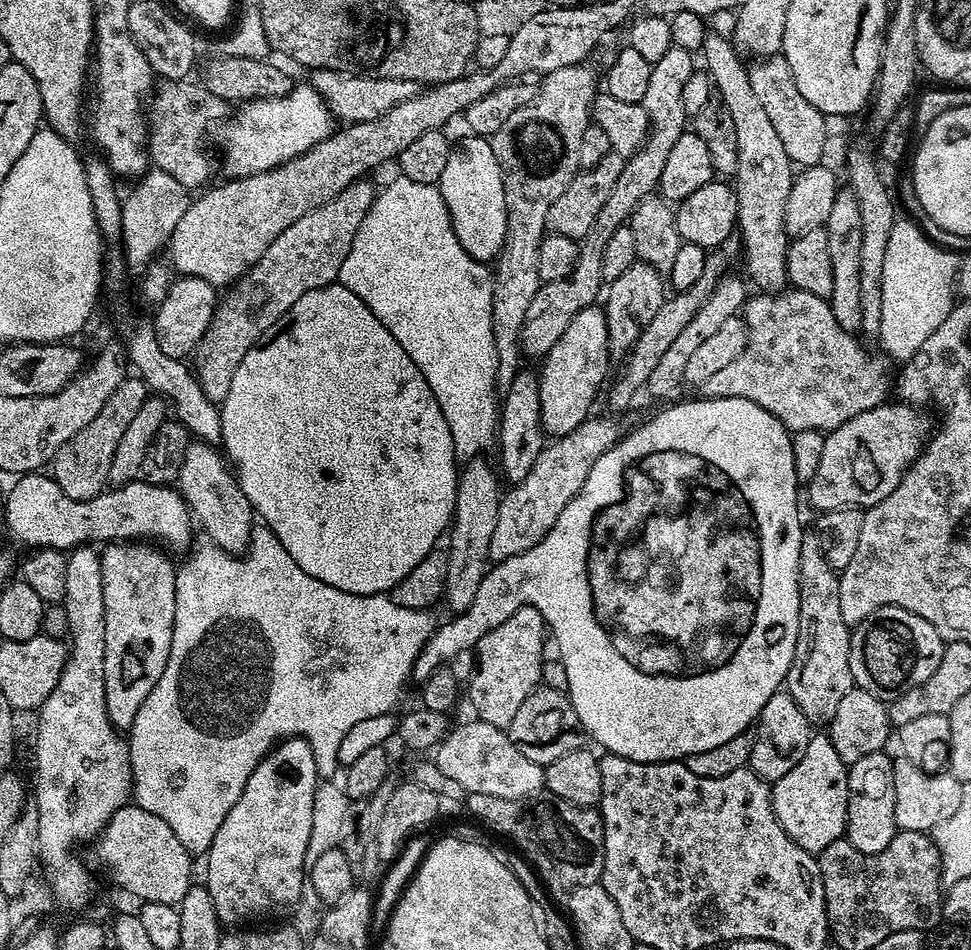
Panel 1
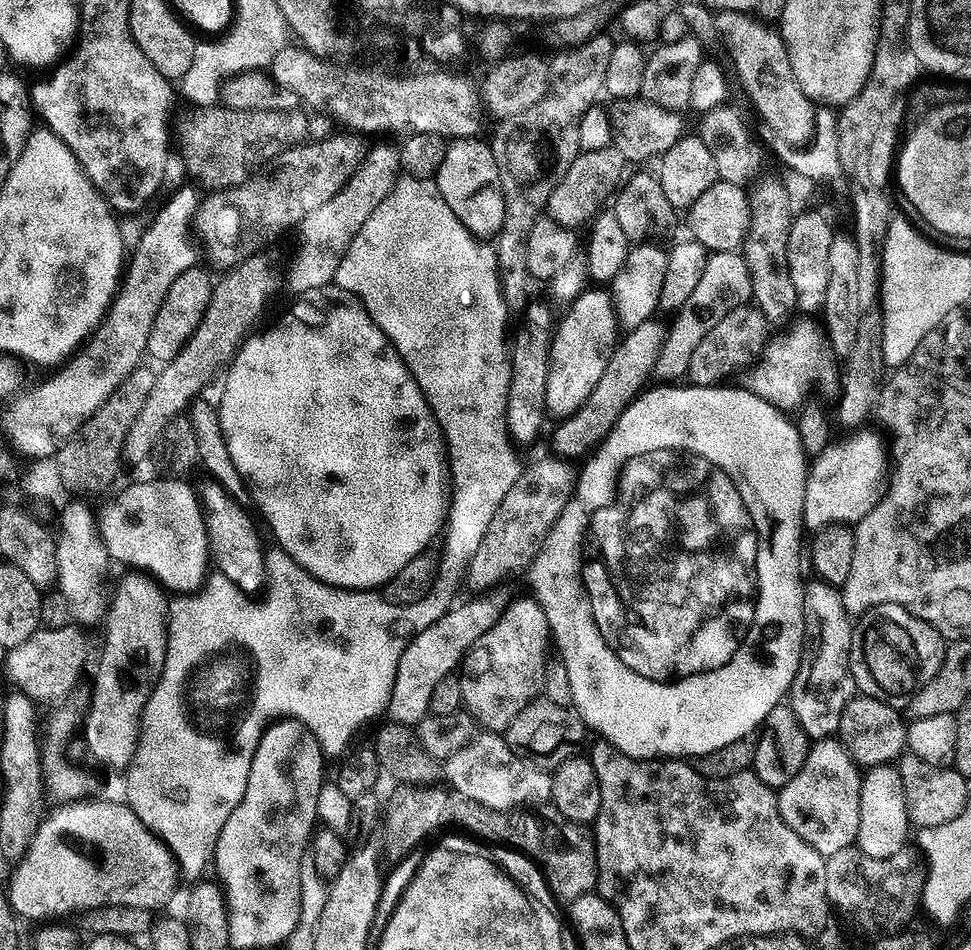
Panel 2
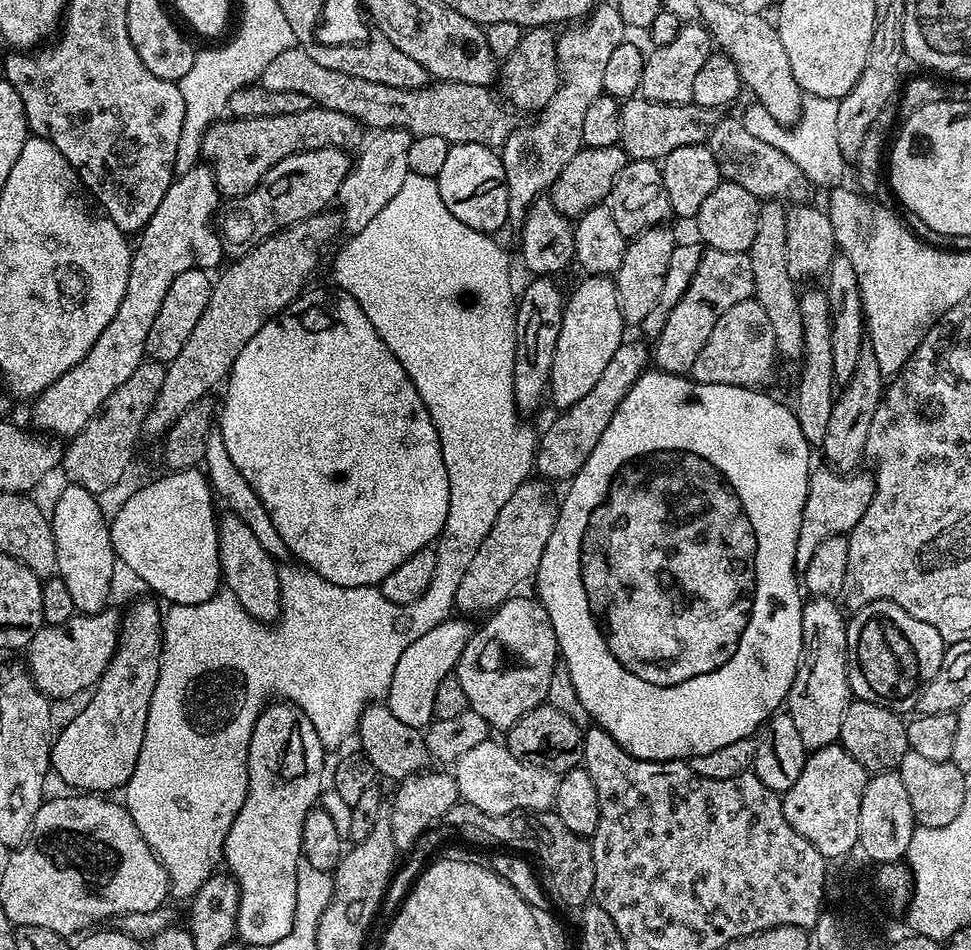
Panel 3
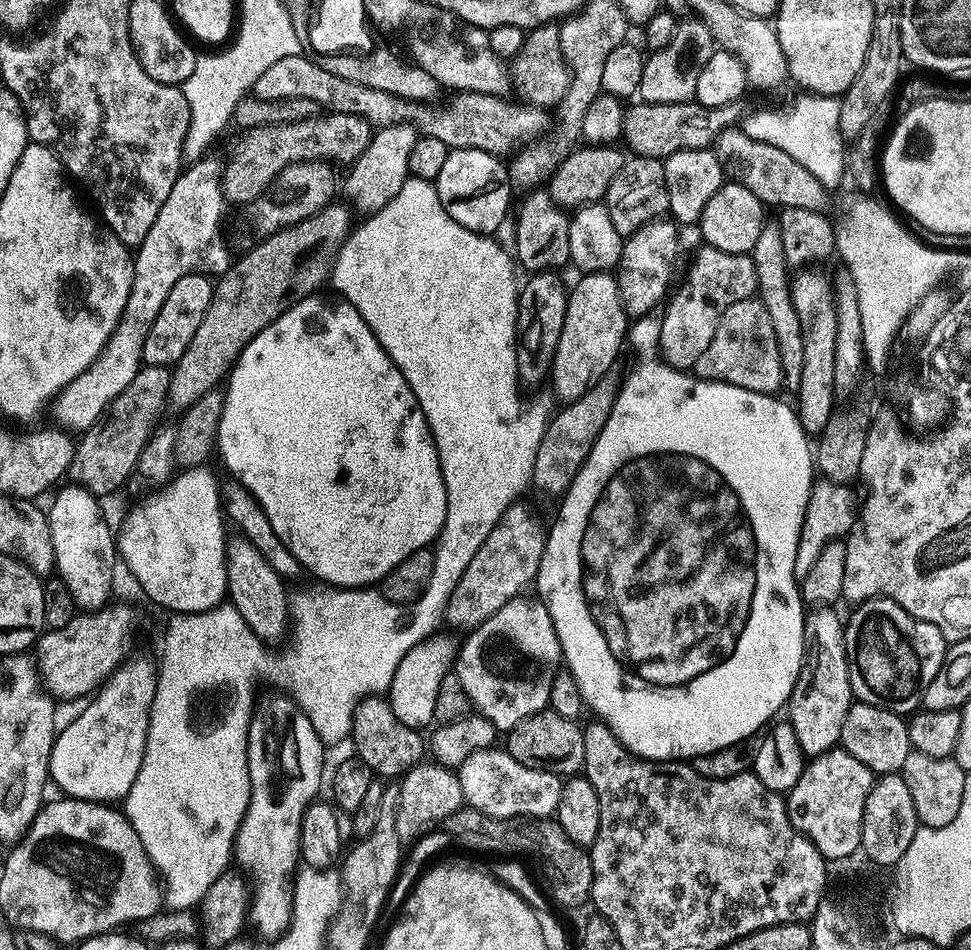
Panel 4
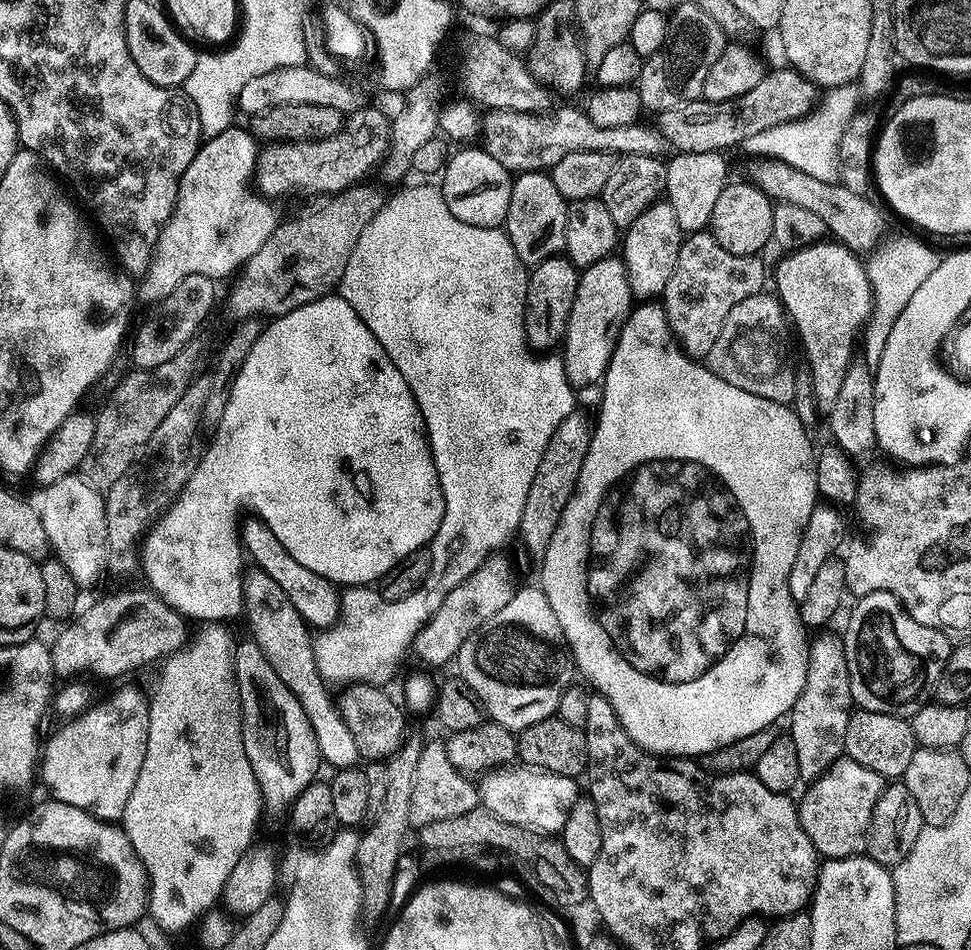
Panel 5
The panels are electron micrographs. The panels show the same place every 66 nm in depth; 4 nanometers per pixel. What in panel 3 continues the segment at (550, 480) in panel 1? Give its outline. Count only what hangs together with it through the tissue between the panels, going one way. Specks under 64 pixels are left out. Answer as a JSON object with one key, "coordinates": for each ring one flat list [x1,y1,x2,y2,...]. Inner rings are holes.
{"coordinates":[[529,478,510,494,510,502,498,510,494,526,478,546,462,582,458,582,455,607,464,612,495,610,517,591,523,580,531,581,542,562,546,542,556,524,557,501,552,501,552,492,535,478]]}

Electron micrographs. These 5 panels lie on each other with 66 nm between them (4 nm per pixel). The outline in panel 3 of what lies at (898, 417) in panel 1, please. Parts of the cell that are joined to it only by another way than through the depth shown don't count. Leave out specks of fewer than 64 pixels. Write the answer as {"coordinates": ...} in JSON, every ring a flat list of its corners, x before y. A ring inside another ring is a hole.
{"coordinates":[[823,466,811,473,808,478,808,493,802,510,802,522,798,534,798,546,796,547,796,566,803,570,810,566,814,558,814,550,818,550,818,542,822,542,826,536,847,534,853,526,866,514,866,506,870,506,872,495,876,492,876,486,871,475,852,476,856,474,842,474,831,467]]}

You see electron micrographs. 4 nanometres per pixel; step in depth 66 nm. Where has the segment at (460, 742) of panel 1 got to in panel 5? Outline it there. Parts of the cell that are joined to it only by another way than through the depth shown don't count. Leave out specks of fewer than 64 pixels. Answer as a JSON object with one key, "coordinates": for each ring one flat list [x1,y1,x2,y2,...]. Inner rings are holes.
{"coordinates":[[503,766,483,773,478,780,478,791,480,804,498,818,523,828,535,828,537,832,558,834,564,829,566,814,570,814,570,806,576,801,576,784,573,777,542,772,538,768]]}

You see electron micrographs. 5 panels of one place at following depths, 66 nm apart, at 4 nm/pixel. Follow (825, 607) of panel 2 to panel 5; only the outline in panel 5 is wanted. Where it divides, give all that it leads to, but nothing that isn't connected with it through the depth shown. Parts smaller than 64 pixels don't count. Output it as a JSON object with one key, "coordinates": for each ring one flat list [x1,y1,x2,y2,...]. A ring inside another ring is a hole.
{"coordinates":[[829,630,811,637,808,646,808,669,802,694,794,702,790,713,790,735,794,750,798,750,800,779,811,782,819,778,835,760,845,755,846,726,854,711,850,694,850,670,846,670,844,642]]}

